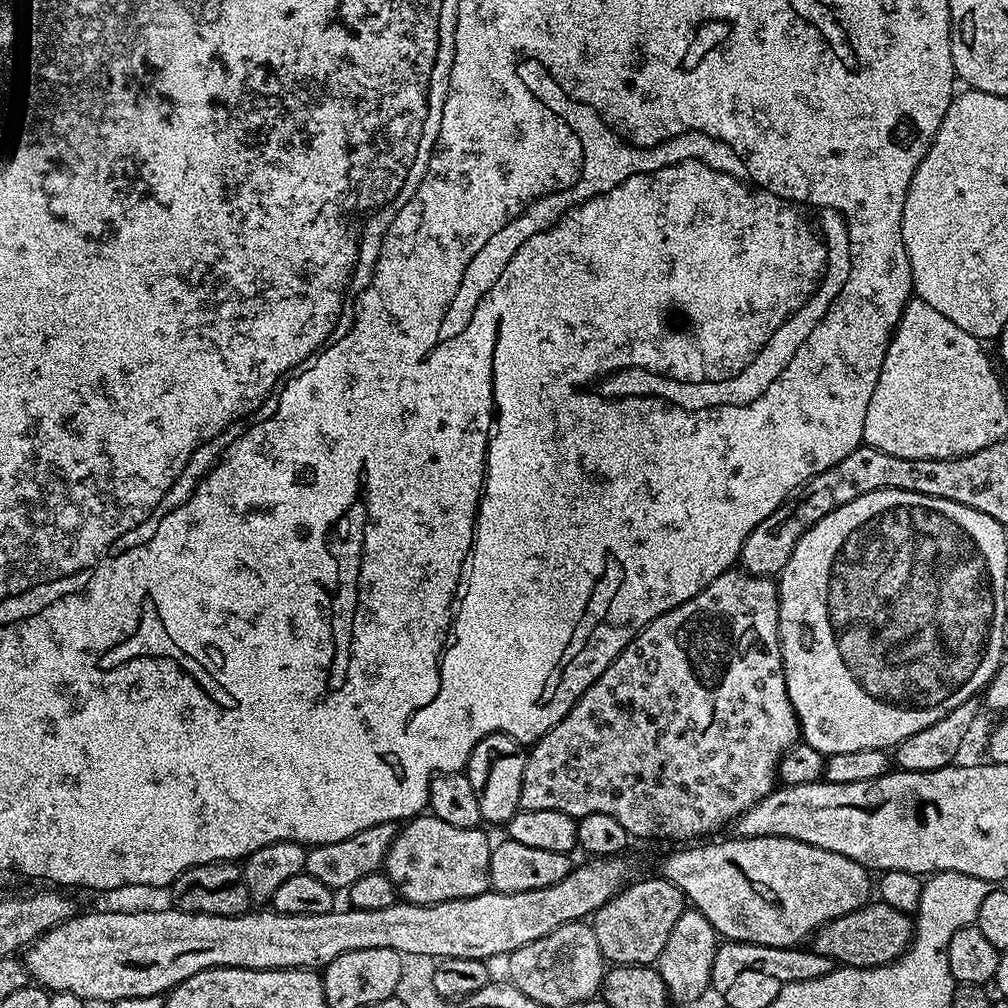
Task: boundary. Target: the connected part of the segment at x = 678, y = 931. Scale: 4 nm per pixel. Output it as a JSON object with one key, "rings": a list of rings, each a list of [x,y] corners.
{"rings":[[[685,910],[678,922],[674,922],[674,930],[670,930],[670,938],[666,938],[666,946],[658,961],[660,977],[673,1005],[692,1004],[704,991],[709,991],[717,947],[718,933],[701,912]]]}

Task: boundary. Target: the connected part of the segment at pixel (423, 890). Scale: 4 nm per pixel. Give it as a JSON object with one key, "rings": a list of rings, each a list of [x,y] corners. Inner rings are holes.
{"rings":[[[431,814],[414,816],[397,831],[384,859],[382,871],[396,885],[399,899],[409,904],[437,904],[458,898],[474,898],[490,888],[490,854],[494,844],[493,841],[488,841],[484,831],[483,827],[450,826],[447,822],[442,822],[442,818]]]}

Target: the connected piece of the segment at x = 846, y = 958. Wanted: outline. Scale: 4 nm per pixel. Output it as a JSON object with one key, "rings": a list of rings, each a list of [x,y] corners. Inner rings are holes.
{"rings":[[[869,902],[850,914],[842,914],[842,918],[826,922],[813,932],[810,948],[845,968],[877,968],[894,962],[908,951],[914,939],[912,919],[909,913],[894,910],[889,904]]]}

